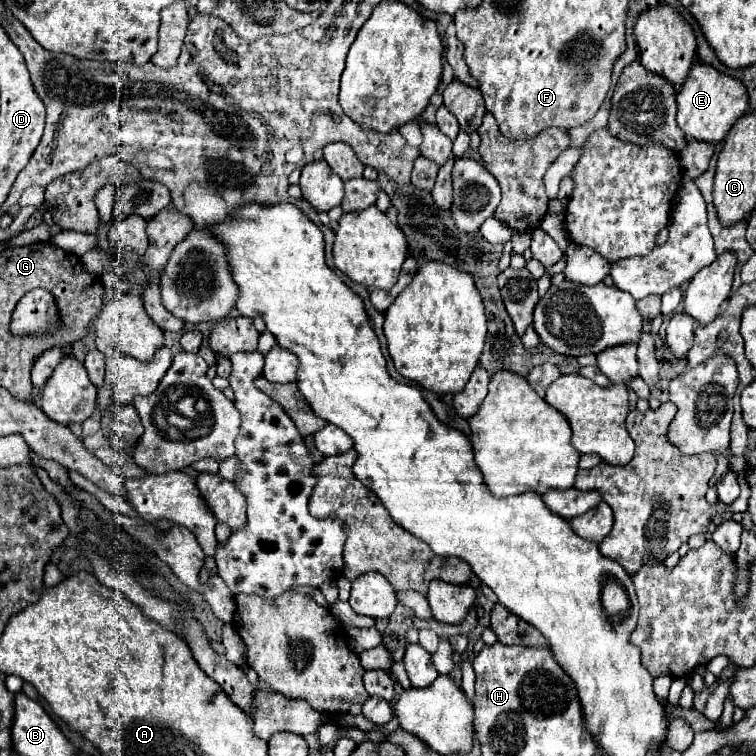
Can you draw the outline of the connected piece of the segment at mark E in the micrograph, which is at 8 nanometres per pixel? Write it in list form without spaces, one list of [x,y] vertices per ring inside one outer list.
[[[694,64],[690,76],[678,90],[678,126],[690,140],[718,144],[726,138],[734,122],[748,110],[748,92],[736,78],[716,72],[706,64]]]

